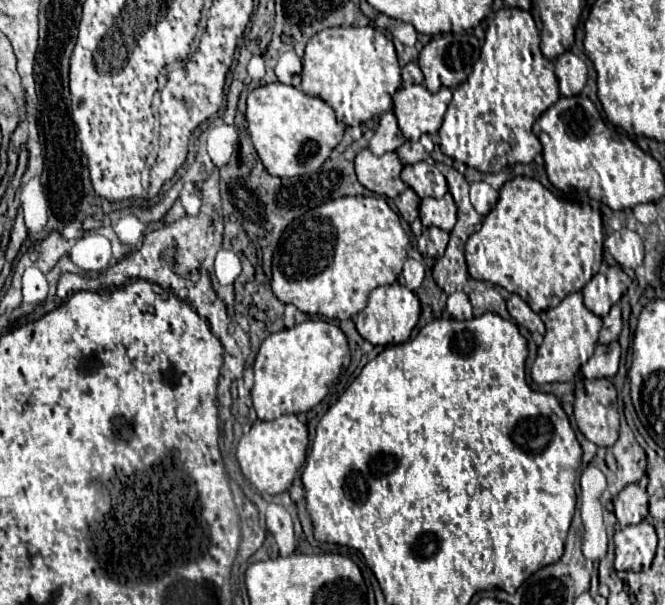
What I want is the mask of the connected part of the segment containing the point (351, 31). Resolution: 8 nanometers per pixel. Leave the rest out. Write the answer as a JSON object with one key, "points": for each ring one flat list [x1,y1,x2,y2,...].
{"points":[[338,26,318,32,302,58,302,92,322,98,346,126,380,116,392,108,392,94,400,88,400,66,394,42,372,26]]}

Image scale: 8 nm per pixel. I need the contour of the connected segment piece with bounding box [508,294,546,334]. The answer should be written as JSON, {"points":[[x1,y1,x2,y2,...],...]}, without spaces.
{"points":[[512,294,508,298,508,312,516,320,518,326,524,326,530,332,540,332,540,334,546,332,544,322,540,320,540,316,518,294]]}

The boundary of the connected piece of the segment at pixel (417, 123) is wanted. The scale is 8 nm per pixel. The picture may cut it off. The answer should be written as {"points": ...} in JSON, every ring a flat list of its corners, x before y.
{"points":[[404,84,394,94,394,114,406,140,418,140,422,134,438,134,444,112,452,100,450,88,430,94,424,84]]}

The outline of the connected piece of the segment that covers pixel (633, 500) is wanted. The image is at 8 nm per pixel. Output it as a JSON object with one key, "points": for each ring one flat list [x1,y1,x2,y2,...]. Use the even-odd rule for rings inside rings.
{"points":[[628,484,618,496,614,496,614,514,620,526,638,524,649,514,649,495,638,484]]}

